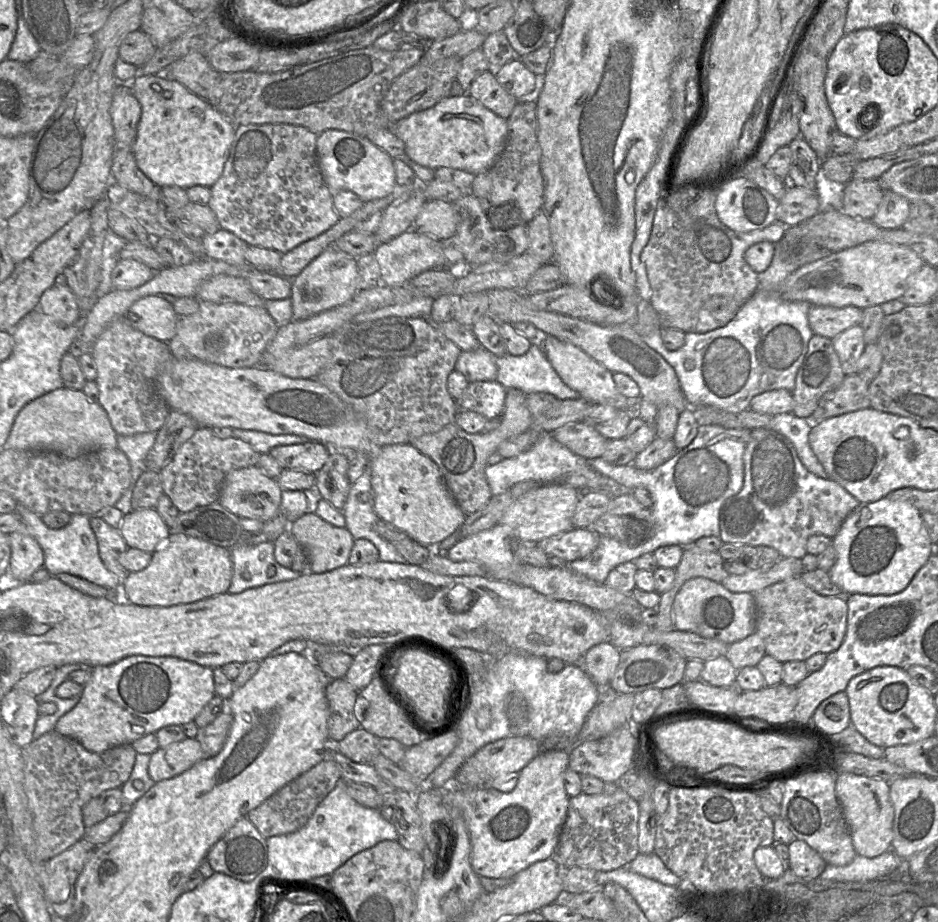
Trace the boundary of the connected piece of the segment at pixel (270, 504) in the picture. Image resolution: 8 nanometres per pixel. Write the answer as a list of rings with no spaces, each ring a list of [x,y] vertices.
[[[250,466],[231,470],[225,477],[219,503],[240,518],[267,521],[277,516],[282,499],[282,488],[276,479],[268,476],[260,467]]]

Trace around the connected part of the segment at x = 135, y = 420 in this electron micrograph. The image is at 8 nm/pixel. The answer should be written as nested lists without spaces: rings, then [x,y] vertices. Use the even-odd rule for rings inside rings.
[[[120,317],[101,333],[91,348],[91,355],[97,369],[98,402],[106,411],[116,434],[131,436],[145,432],[158,432],[171,412],[170,407],[158,392],[158,374],[164,363],[173,357],[167,342],[145,335]]]

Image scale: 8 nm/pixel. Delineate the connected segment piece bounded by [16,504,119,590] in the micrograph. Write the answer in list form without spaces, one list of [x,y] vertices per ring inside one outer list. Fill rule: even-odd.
[[[18,504],[16,513],[23,522],[23,530],[33,536],[43,549],[44,567],[52,576],[68,573],[109,590],[115,590],[119,585],[117,576],[106,568],[99,555],[97,538],[90,525],[90,516],[73,514],[70,522],[65,527],[52,529],[43,522],[41,516],[23,505]]]

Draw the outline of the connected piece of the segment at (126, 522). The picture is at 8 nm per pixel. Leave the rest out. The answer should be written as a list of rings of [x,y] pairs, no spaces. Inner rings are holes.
[[[155,508],[135,509],[123,516],[119,531],[128,548],[137,548],[153,553],[160,548],[171,529]]]

